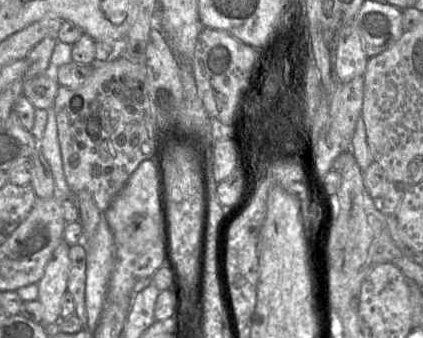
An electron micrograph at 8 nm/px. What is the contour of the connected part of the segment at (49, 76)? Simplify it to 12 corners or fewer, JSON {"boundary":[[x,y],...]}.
{"boundary":[[56,69],[24,82],[23,96],[35,108],[54,104],[60,86]]}

